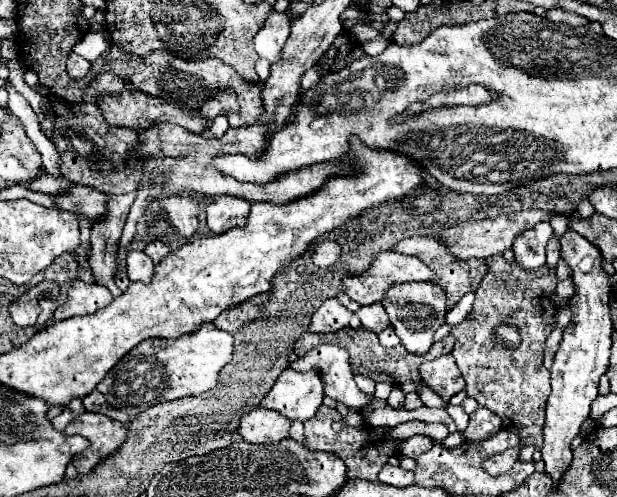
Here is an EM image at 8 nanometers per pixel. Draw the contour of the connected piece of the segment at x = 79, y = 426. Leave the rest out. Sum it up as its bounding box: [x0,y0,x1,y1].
[64,412,128,472]

